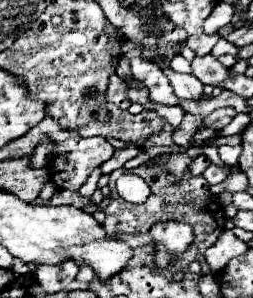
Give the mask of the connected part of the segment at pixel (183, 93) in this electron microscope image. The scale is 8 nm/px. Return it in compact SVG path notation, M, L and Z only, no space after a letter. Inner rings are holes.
M156 62L156 64L168 76L168 80L170 80L170 84L174 88L174 94L178 98L182 98L182 100L200 100L204 96L204 84L194 74L178 74L172 68L162 66L162 62Z

